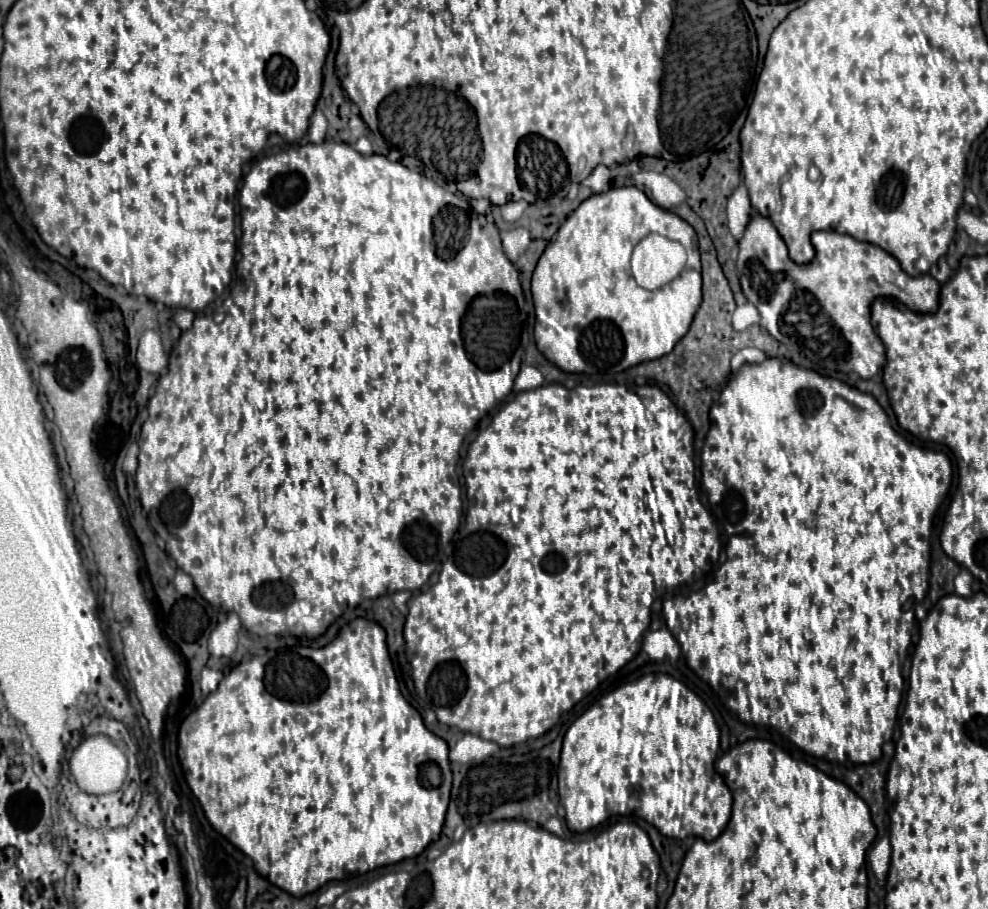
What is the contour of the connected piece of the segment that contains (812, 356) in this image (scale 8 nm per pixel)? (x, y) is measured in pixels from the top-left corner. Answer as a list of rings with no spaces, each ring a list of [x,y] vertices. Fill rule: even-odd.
[[[753,212],[741,240],[737,242],[739,258],[735,262],[735,268],[741,280],[741,290],[745,298],[759,310],[761,326],[781,344],[797,344],[807,360],[819,364],[825,374],[833,376],[833,372],[855,372],[865,380],[873,378],[885,364],[885,346],[869,322],[871,302],[879,296],[889,296],[903,302],[915,312],[935,312],[941,284],[929,274],[915,278],[909,276],[899,268],[899,262],[883,248],[869,242],[859,242],[853,236],[839,234],[835,230],[813,232],[811,242],[815,246],[815,258],[807,264],[795,264],[789,258],[787,246],[771,220],[767,216],[761,216],[759,212]]]

